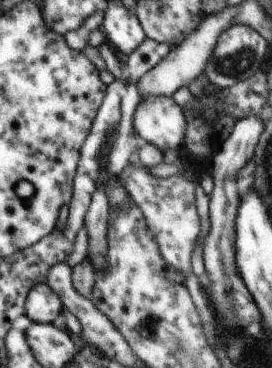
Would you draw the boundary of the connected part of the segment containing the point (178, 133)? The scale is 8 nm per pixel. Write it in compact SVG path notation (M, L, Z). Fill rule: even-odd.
M171 96L142 97L132 113L132 126L143 141L162 152L166 148L181 152L186 119Z

